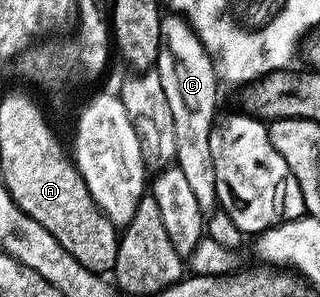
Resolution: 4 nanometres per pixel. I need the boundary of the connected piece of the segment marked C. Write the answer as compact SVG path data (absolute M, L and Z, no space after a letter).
M191 28L185 35L168 35L162 40L155 72L161 79L177 136L176 164L185 174L204 216L212 216L218 208L216 172L209 141L219 111L219 80L214 61Z

